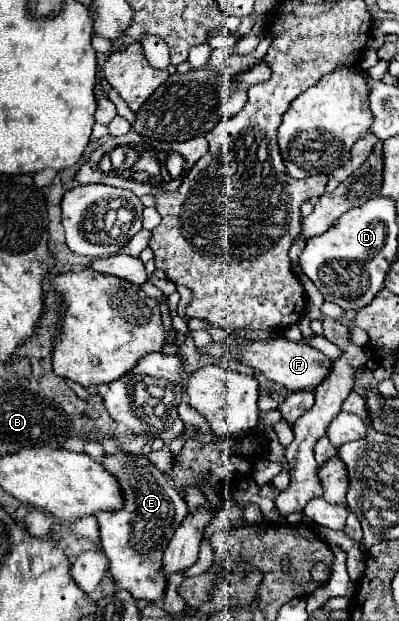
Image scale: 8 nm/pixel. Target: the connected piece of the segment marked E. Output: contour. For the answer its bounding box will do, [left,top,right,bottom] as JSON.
[98,449,188,601]

